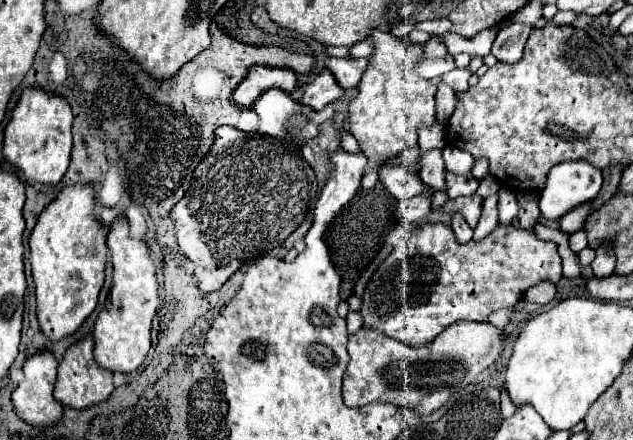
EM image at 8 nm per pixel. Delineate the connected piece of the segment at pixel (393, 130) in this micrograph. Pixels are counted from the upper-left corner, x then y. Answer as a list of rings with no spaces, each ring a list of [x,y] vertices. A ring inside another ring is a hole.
[[[378,28],[370,30],[368,38],[372,40],[374,50],[368,56],[368,68],[362,76],[356,98],[350,102],[350,116],[348,116],[350,132],[352,136],[356,136],[364,154],[370,160],[366,172],[370,168],[380,166],[382,158],[396,156],[404,148],[414,146],[416,144],[414,128],[432,124],[436,118],[434,114],[436,86],[430,86],[428,80],[422,80],[412,72],[414,46]],[[400,66],[410,66],[410,68],[400,68]]]

